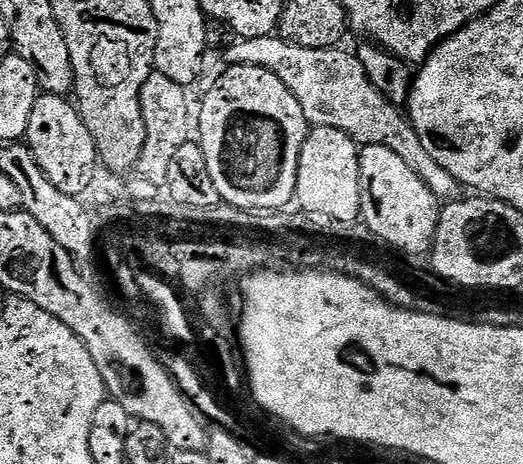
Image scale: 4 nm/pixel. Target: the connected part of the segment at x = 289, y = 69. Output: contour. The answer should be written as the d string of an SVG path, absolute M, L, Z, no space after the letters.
M279 35L259 37L258 39L241 37L233 40L233 42L233 45L224 53L225 62L228 65L262 67L266 71L278 75L278 79L282 79L282 83L286 83L286 87L290 87L294 99L298 99L309 126L335 129L337 133L345 133L347 137L351 137L353 141L361 146L382 145L390 147L390 151L394 151L399 155L402 163L406 163L406 167L410 167L410 171L414 171L414 175L418 175L418 179L422 179L422 183L426 183L426 187L430 187L430 191L434 191L434 195L439 197L441 202L454 201L461 196L462 186L460 181L454 179L454 175L450 175L450 171L446 171L446 167L442 167L442 163L438 163L438 159L434 159L434 155L430 155L430 151L426 151L426 147L422 147L422 139L418 139L418 131L414 131L411 121L397 106L391 105L381 95L378 87L374 87L374 83L366 75L366 71L357 59L355 52L343 53L343 48L340 47L335 49L298 47L294 43L285 41Z

